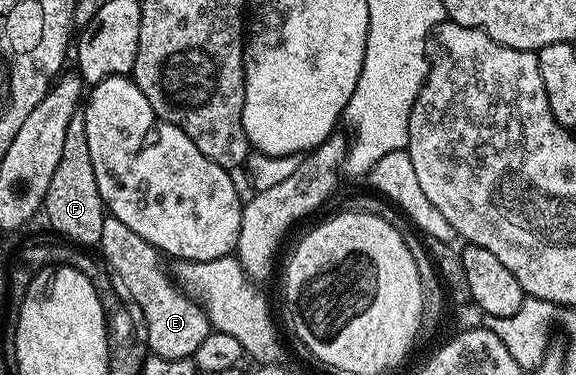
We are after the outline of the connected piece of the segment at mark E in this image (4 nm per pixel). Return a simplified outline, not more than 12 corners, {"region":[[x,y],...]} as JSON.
{"region":[[124,221],[97,246],[147,348],[193,357],[212,328],[158,248]]}

